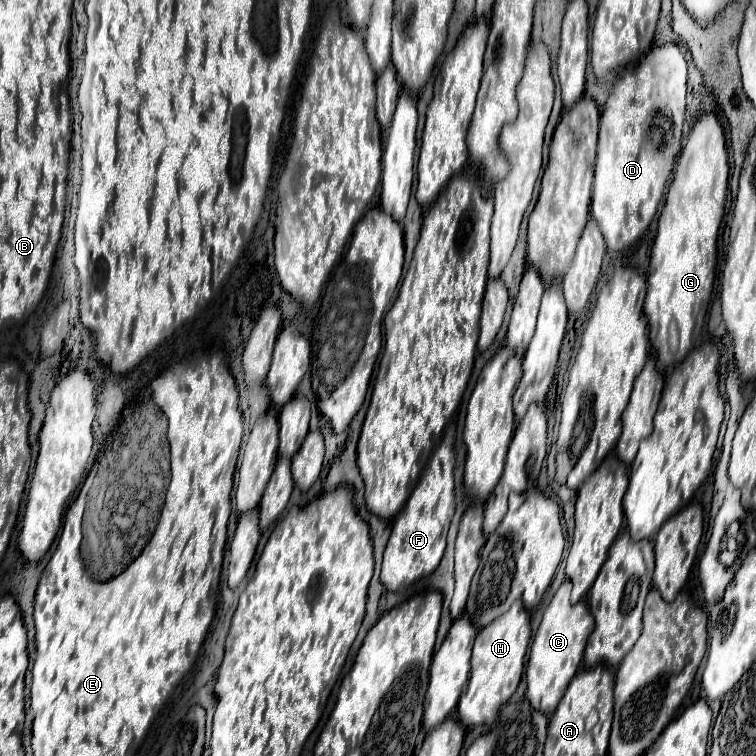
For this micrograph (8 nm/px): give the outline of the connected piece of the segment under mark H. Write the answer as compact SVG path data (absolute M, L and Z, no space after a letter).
M515 601L507 613L485 625L475 639L473 655L471 655L471 673L467 681L467 689L463 691L457 703L457 715L463 725L473 727L487 723L491 725L499 713L499 707L509 701L515 693L521 675L523 675L523 661L531 641L531 625L529 613L525 611L521 601Z

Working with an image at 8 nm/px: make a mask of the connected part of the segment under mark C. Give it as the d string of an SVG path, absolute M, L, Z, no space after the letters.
M565 579L543 613L543 619L533 637L529 661L527 661L527 699L531 701L535 709L547 715L555 711L559 699L565 693L565 687L577 673L579 663L583 659L583 649L593 631L593 616L586 603L581 600L571 605L569 595L571 595L571 581Z

